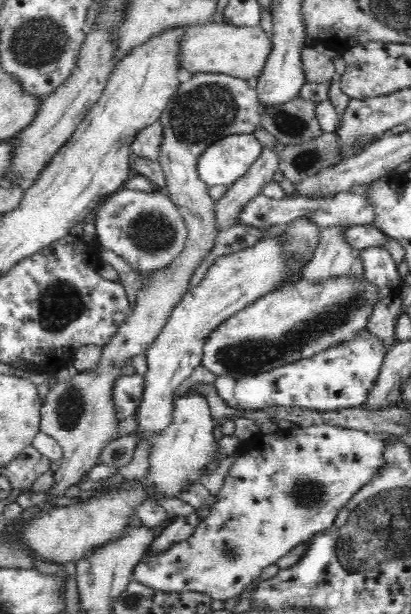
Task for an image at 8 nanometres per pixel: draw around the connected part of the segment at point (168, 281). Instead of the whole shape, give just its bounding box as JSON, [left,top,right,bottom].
[40,73,260,499]

